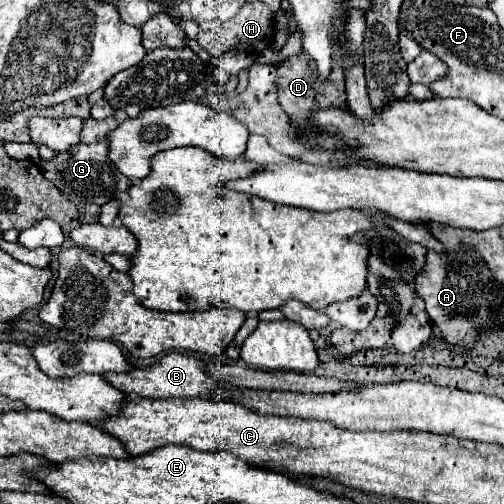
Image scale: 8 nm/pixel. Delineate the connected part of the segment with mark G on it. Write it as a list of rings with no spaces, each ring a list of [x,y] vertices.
[[[98,141],[98,143],[78,143],[74,145],[70,151],[64,153],[56,153],[54,159],[50,161],[42,161],[40,163],[42,175],[62,193],[96,203],[96,205],[104,205],[106,201],[114,199],[116,193],[120,191],[128,191],[130,181],[116,171],[116,167],[110,167],[110,159],[106,159],[106,141]]]

